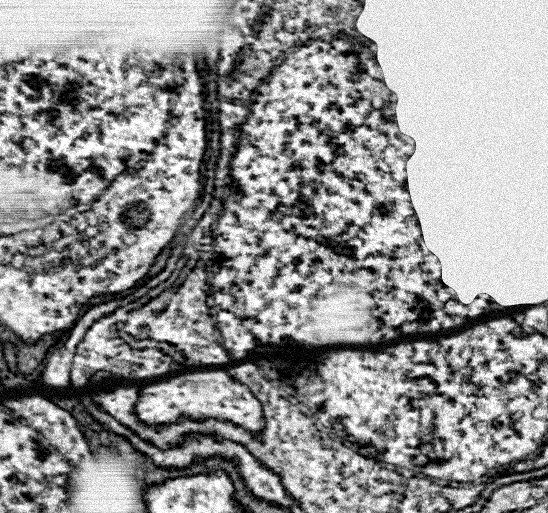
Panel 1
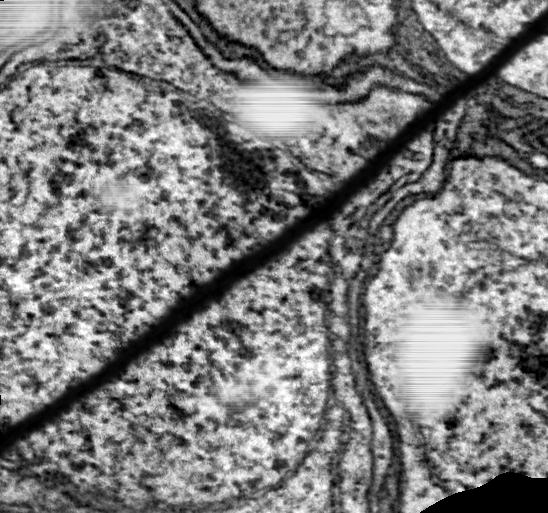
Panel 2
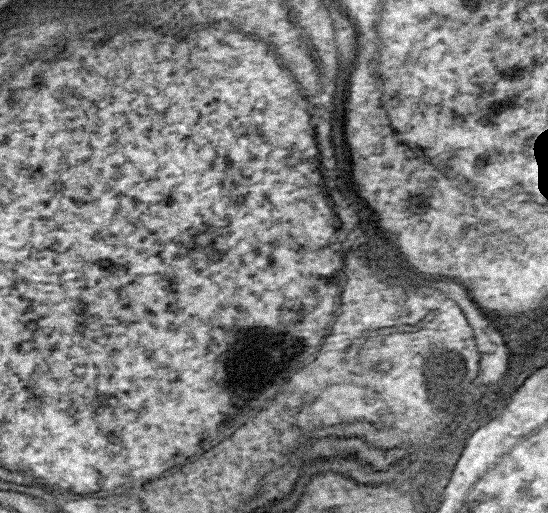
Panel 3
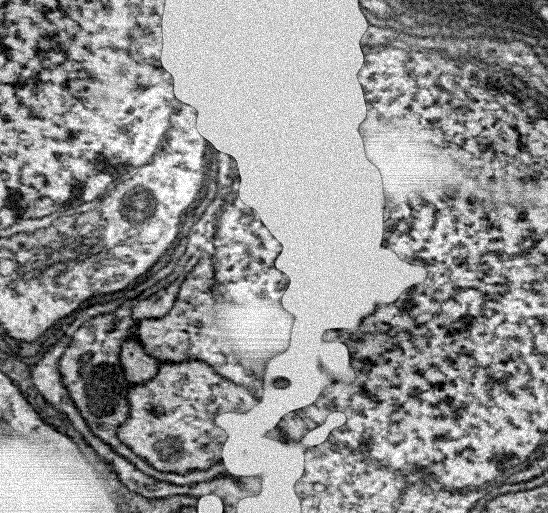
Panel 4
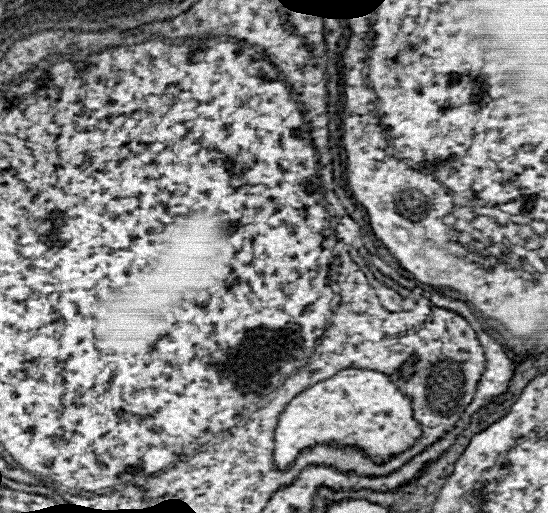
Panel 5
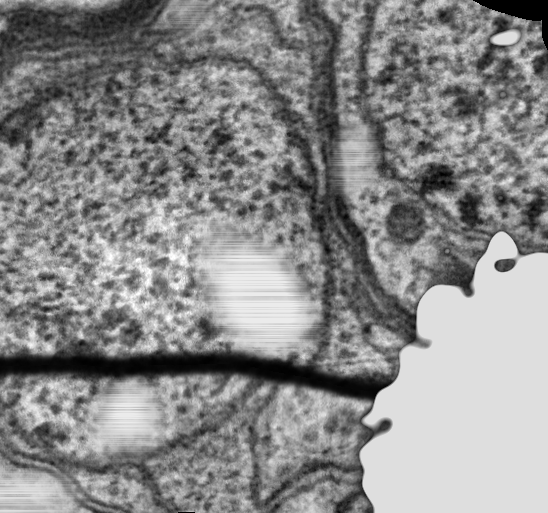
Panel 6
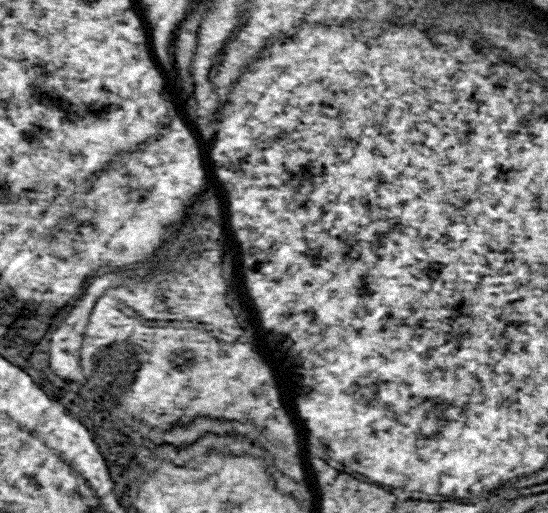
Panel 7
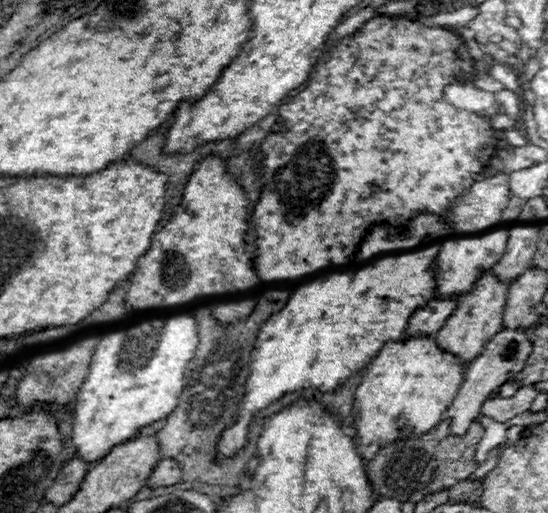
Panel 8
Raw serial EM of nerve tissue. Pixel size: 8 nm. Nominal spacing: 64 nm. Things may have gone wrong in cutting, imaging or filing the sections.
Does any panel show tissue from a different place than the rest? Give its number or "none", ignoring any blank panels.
8

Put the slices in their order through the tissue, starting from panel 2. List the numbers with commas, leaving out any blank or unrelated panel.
2, 7, 3, 1, 5, 4, 6

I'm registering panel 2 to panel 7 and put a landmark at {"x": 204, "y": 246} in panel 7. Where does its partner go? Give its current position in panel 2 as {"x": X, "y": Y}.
{"x": 346, "y": 222}

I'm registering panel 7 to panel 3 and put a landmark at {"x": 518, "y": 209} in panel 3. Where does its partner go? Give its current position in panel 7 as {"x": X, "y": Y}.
{"x": 37, "y": 206}

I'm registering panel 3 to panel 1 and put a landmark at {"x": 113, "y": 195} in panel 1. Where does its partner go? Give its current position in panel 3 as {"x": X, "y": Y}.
{"x": 436, "y": 185}

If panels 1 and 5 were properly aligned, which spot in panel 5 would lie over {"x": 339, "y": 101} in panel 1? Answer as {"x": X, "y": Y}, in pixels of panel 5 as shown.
{"x": 209, "y": 95}

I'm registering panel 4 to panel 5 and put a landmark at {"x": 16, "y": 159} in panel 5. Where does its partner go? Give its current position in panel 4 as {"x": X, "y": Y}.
{"x": 531, "y": 159}

